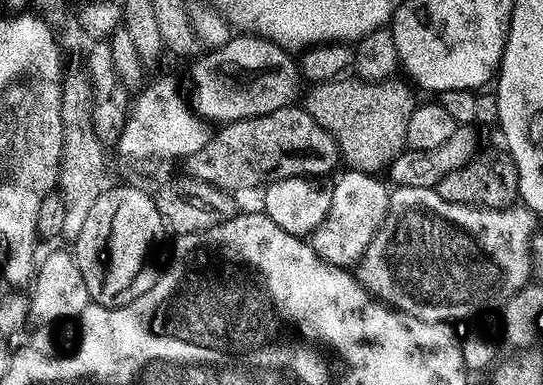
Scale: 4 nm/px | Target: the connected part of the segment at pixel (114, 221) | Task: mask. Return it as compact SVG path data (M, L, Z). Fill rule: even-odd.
M113 186L103 190L96 204L92 204L84 220L84 228L80 228L72 245L76 264L80 272L84 272L84 282L88 284L91 303L96 306L127 306L132 304L132 300L144 296L144 292L156 284L160 273L157 258L162 254L166 238L168 242L168 231L153 197L149 193L146 195L138 186Z

